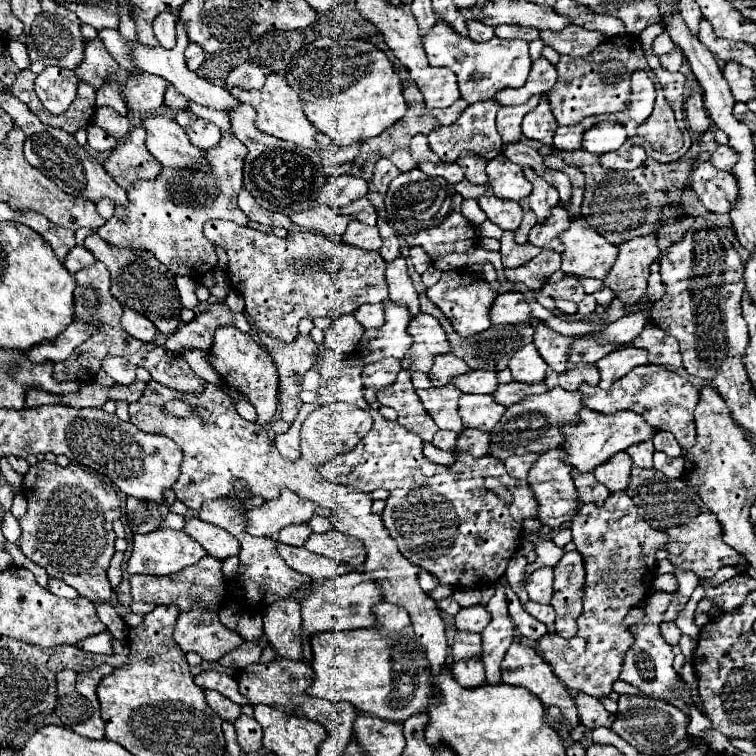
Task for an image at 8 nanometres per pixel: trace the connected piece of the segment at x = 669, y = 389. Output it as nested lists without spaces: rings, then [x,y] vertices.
[[[645,364],[639,368],[633,368],[627,376],[619,378],[611,388],[603,390],[599,386],[581,384],[579,392],[583,392],[583,402],[587,408],[603,414],[613,414],[617,410],[633,410],[641,414],[655,430],[667,430],[671,432],[679,446],[687,452],[695,444],[695,422],[693,422],[693,410],[699,402],[699,390],[689,384],[687,378],[675,374],[673,370],[667,370],[665,366]]]

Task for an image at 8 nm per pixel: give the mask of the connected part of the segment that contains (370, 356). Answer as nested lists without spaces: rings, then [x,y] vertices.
[[[385,302],[385,324],[379,330],[365,330],[355,352],[365,356],[365,362],[375,362],[387,356],[401,360],[411,346],[411,336],[407,332],[409,322],[411,316],[407,308]]]

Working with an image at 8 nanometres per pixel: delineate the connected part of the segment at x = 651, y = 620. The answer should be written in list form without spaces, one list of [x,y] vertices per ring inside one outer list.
[[[655,590],[647,596],[647,604],[645,604],[645,612],[647,612],[647,620],[641,624],[631,626],[631,632],[635,632],[635,642],[633,646],[627,650],[625,662],[623,662],[623,670],[619,674],[619,680],[625,680],[627,684],[635,686],[641,694],[645,696],[653,696],[653,698],[663,698],[663,700],[675,700],[681,698],[687,708],[689,708],[689,716],[691,716],[691,726],[689,726],[689,736],[697,736],[701,732],[709,732],[713,726],[707,720],[707,716],[697,708],[697,704],[691,698],[691,688],[687,682],[681,680],[681,676],[673,670],[673,652],[671,646],[667,642],[663,642],[661,632],[659,632],[659,624],[663,622],[663,612],[667,610],[669,602],[671,602],[673,594],[671,592],[663,592],[663,590]]]

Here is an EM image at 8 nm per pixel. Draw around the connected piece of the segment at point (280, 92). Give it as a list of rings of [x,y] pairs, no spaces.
[[[283,73],[271,74],[266,82],[265,86],[261,90],[249,90],[249,92],[243,92],[243,90],[231,90],[231,94],[243,102],[243,104],[251,104],[255,110],[257,110],[257,120],[255,120],[255,126],[261,130],[261,132],[267,132],[275,138],[281,138],[281,140],[287,140],[287,142],[293,142],[297,146],[303,146],[303,148],[311,148],[311,150],[317,150],[317,130],[315,126],[307,120],[305,112],[303,112],[303,102],[299,98],[299,94],[287,84],[285,75]]]

